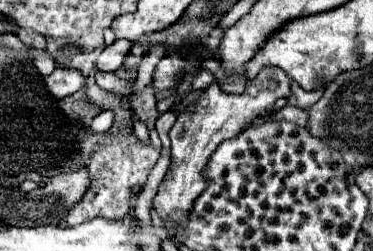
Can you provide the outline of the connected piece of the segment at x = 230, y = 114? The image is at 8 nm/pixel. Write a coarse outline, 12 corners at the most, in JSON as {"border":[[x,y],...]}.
{"border":[[265,68],[243,94],[211,84],[177,116],[173,160],[153,204],[185,220],[205,190],[215,148],[279,98],[283,70]]}

